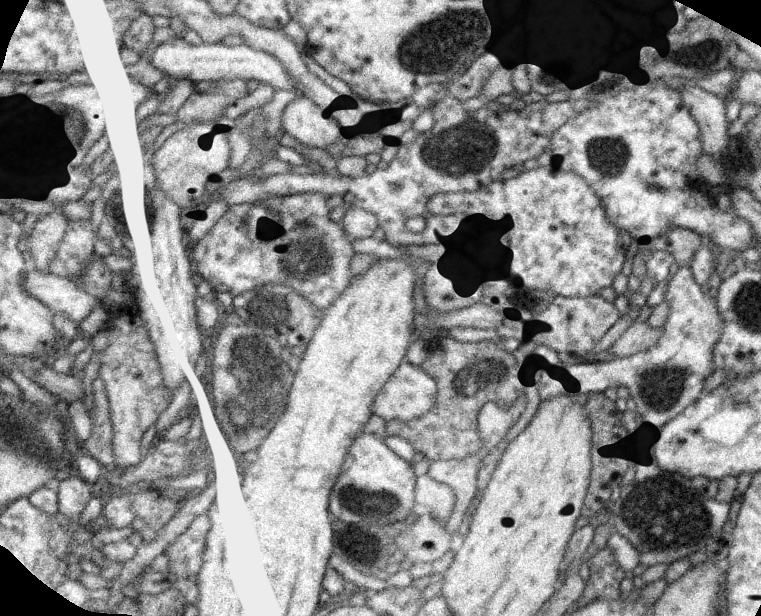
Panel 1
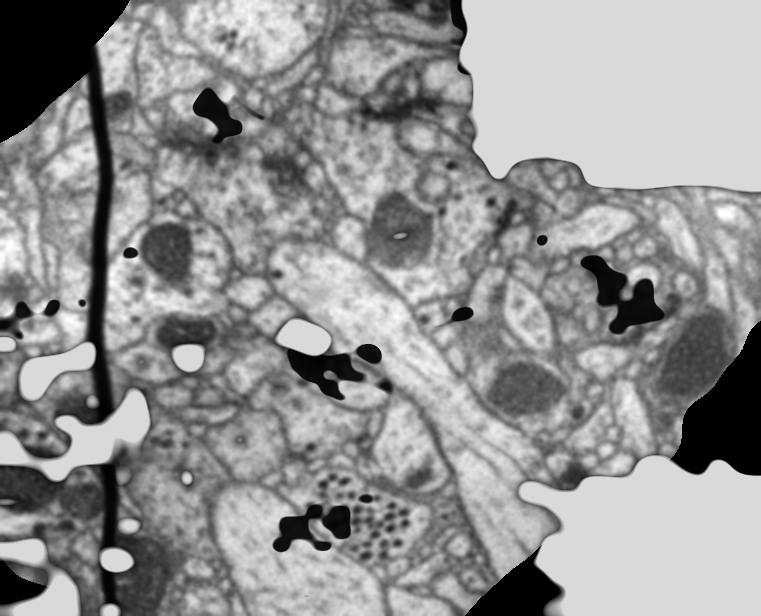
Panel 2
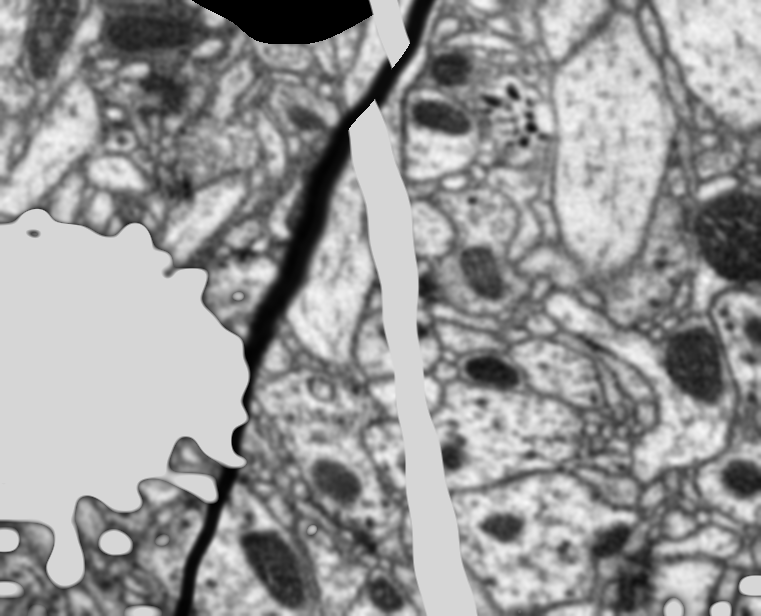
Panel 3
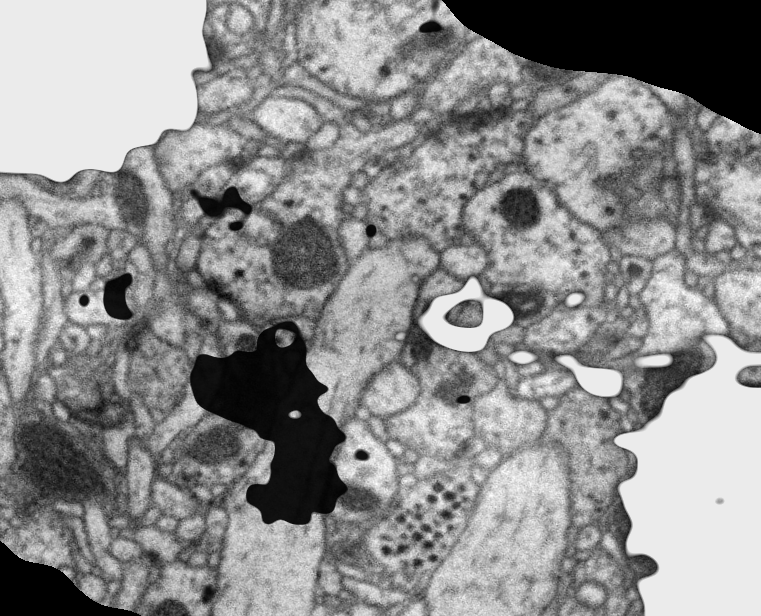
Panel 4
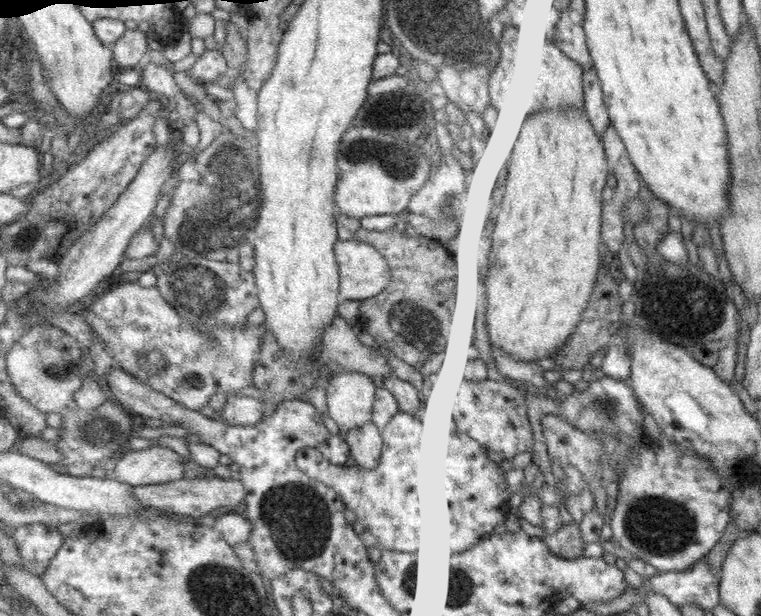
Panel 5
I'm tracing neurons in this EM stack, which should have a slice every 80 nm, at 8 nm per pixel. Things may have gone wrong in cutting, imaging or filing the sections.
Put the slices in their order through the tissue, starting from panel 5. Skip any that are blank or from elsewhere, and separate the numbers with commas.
5, 1, 3, 4, 2

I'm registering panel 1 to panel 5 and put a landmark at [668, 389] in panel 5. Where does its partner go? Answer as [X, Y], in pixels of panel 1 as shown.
[693, 437]

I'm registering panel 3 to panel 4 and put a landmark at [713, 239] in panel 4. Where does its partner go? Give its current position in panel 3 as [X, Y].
[674, 519]

